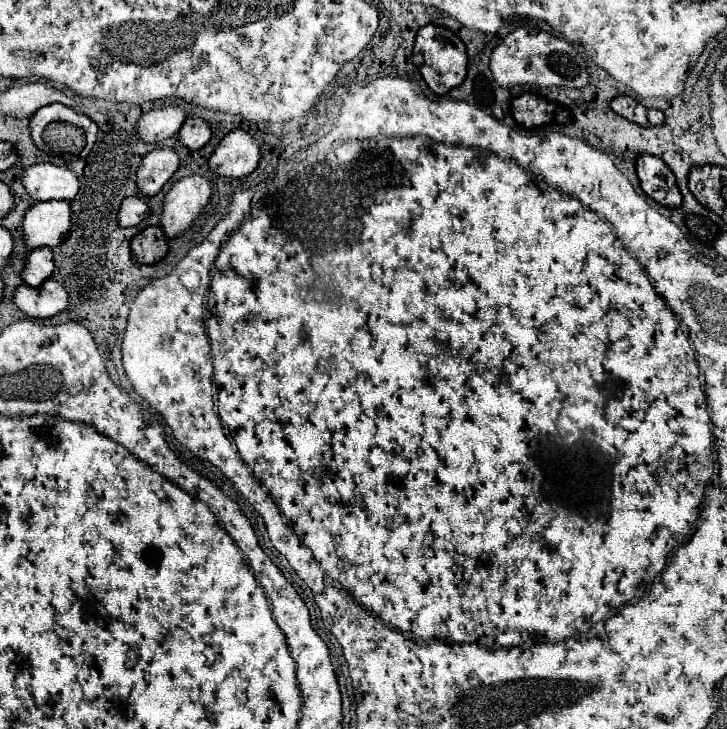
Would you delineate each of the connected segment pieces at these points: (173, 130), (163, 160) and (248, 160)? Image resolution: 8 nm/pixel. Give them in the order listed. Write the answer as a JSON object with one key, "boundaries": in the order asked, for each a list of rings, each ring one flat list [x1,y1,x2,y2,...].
{"boundaries":[[[166,105,162,109,152,109,144,113,138,121,136,133,146,143,156,143,174,137,186,119,186,111,178,105]],[[156,149,148,153,146,159,142,159,142,163,138,165,138,175,136,175,138,191,144,197,156,195,162,189,162,185,174,175,178,165,180,157,174,149]],[[248,131,228,133,208,157,208,169,220,177,246,177,256,169,260,149]]]}

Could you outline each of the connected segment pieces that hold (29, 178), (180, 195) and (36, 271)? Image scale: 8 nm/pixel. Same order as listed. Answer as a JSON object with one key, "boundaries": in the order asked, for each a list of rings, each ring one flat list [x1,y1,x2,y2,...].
{"boundaries":[[[36,163,22,171,22,185,36,201,64,199,70,201,78,193,78,177,68,167,52,163]],[[200,175,184,177,172,185,164,197,160,227,166,237,176,237,186,231,210,201,212,185]],[[32,249,26,255,26,267,22,271,22,281,26,281,30,287,40,287,54,271,54,259,50,249]]]}

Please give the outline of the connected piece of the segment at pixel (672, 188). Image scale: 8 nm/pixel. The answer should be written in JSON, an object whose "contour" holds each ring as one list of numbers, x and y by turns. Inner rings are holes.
{"contour":[[642,155,636,161,636,171,640,177,640,187,648,197,666,207,680,207,682,195,676,187,674,173,662,159]]}

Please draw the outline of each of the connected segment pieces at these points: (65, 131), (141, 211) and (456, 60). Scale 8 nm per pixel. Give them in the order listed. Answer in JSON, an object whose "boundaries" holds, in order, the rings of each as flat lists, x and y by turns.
{"boundaries":[[[48,105,48,107,42,107,34,113,34,117,30,119,30,135,32,135,32,141,34,145,44,151,44,153,50,153,50,155,64,155,64,153,70,153,70,155,76,155,76,157,86,157,96,141,96,133,98,133,98,127,92,119,88,119,86,115,80,115,76,111,72,111,70,107,66,105]],[[142,195,136,197,126,197,122,201,122,207,118,211,118,225,120,227,134,227,138,225,142,219,146,219,150,215,150,209,146,205,146,199]],[[424,25,416,33,416,45,414,45,412,61,418,67,418,71,424,77,424,81,428,83,428,87,436,95,448,93,450,89,458,87,464,81,464,77,466,77,466,63,468,63,466,47,464,47,462,39,456,33,452,33,450,29,446,29,446,27]]]}

